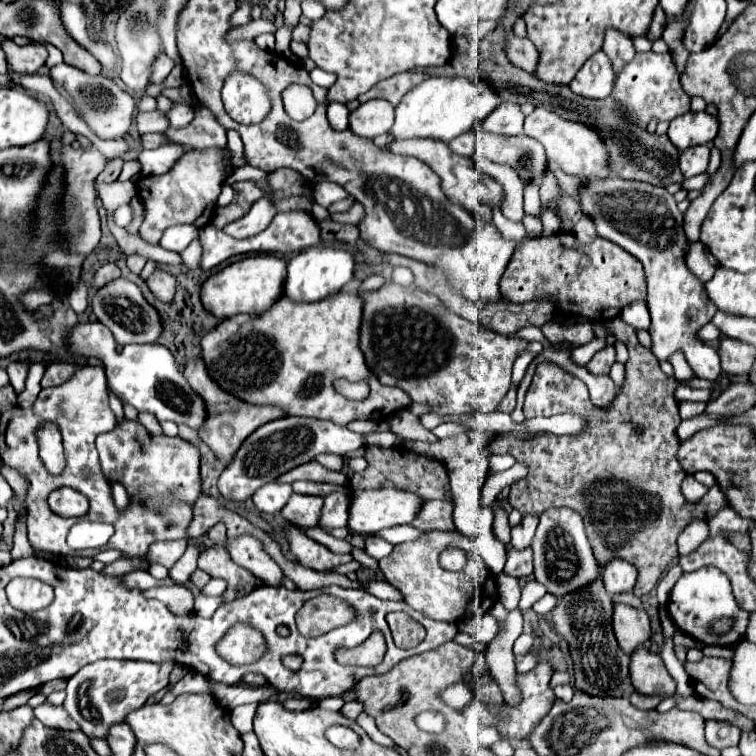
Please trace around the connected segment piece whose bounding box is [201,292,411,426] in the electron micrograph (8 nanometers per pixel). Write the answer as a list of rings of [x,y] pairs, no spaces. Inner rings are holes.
[[[333,294],[323,302],[291,302],[287,298],[279,298],[271,310],[259,316],[251,314],[237,314],[229,320],[223,320],[211,332],[201,338],[201,358],[207,366],[207,372],[223,390],[243,398],[251,404],[265,404],[265,406],[279,406],[287,410],[291,416],[311,416],[321,420],[331,420],[335,424],[347,426],[353,420],[385,420],[389,414],[403,410],[411,404],[411,398],[399,388],[383,386],[367,368],[363,352],[359,348],[359,322],[361,322],[361,298],[359,294]],[[347,378],[349,382],[365,380],[369,382],[371,394],[363,402],[347,400],[333,390],[333,380]]]

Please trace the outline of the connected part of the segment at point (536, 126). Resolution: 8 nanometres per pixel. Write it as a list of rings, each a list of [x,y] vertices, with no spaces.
[[[535,108],[527,118],[525,118],[525,130],[527,136],[539,140],[545,148],[545,154],[551,164],[559,166],[571,176],[581,176],[581,178],[607,178],[611,172],[607,168],[607,150],[597,136],[597,132],[581,122],[571,122],[565,118],[559,118],[555,112],[545,110],[545,108]]]

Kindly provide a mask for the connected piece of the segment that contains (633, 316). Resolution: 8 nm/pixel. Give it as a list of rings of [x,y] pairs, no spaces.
[[[631,302],[621,310],[620,318],[637,330],[649,330],[651,326],[651,318],[645,302]]]

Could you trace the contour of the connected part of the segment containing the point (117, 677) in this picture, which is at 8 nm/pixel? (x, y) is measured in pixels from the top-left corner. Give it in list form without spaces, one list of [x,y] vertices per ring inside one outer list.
[[[99,660],[83,666],[67,682],[63,708],[89,738],[107,738],[113,724],[125,722],[127,714],[147,702],[147,698],[169,684],[173,662],[135,662],[135,660]]]

